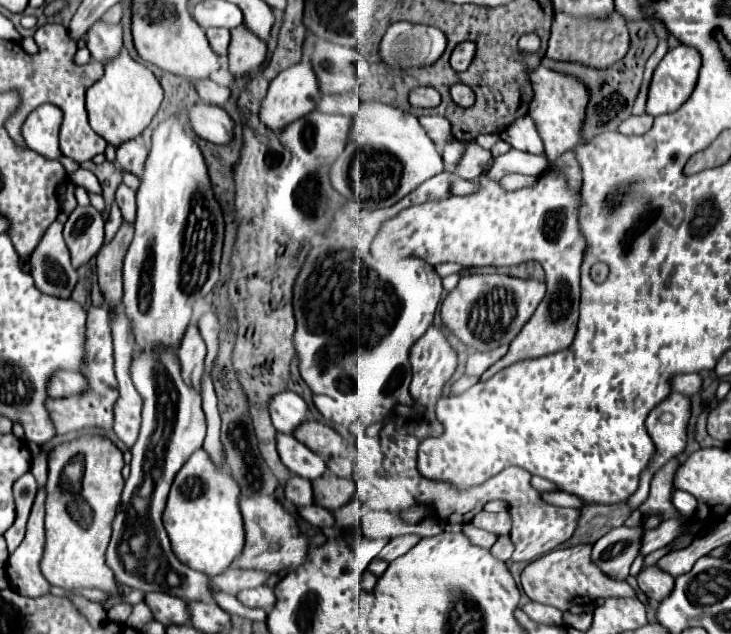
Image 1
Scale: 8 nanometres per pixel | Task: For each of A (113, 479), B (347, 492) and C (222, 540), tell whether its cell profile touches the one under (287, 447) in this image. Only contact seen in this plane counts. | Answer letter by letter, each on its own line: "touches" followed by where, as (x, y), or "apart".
A: apart
B: touches (320, 476)
C: apart

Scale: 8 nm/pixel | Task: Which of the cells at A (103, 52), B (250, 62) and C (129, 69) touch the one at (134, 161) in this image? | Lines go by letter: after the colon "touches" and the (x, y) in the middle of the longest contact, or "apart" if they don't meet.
A: apart
B: apart
C: touches (127, 139)

